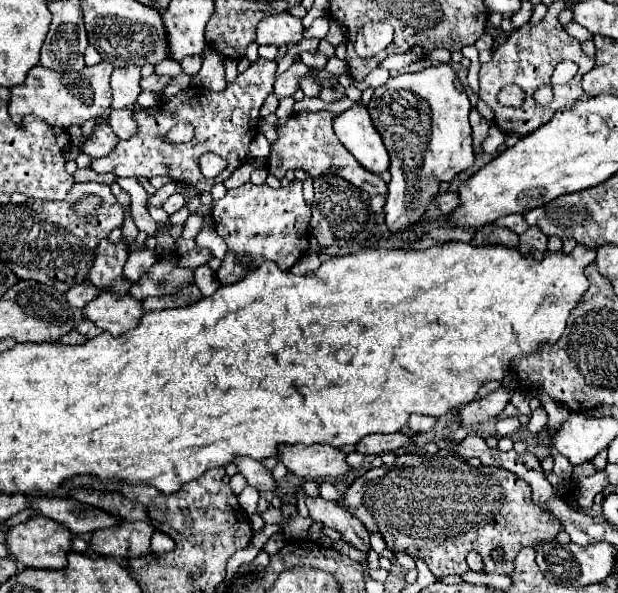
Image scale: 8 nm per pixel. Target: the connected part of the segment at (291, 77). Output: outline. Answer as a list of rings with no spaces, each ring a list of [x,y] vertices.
[[[295,56],[293,66],[287,72],[283,72],[281,76],[277,76],[277,80],[275,80],[275,96],[277,96],[277,100],[293,96],[293,92],[299,88],[297,78],[307,76],[307,74],[309,74],[309,68],[301,62],[301,56]]]

